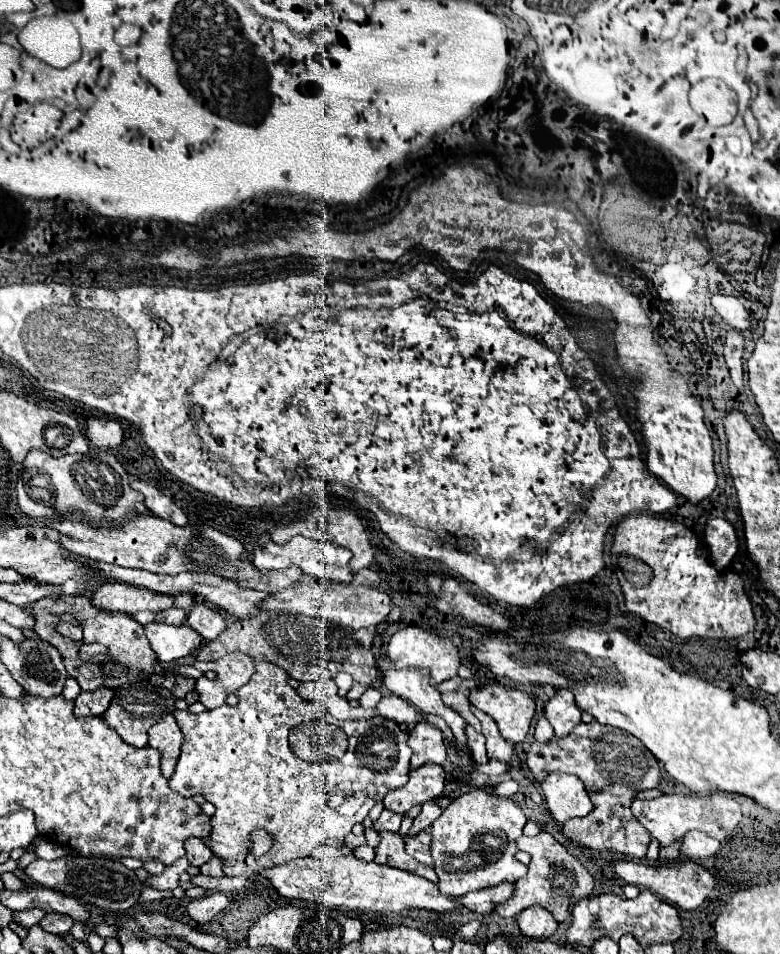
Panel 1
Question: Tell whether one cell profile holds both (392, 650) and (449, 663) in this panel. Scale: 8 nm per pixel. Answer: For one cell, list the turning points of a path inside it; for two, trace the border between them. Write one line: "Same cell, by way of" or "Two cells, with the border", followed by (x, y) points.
Same cell, by way of (423, 647)

